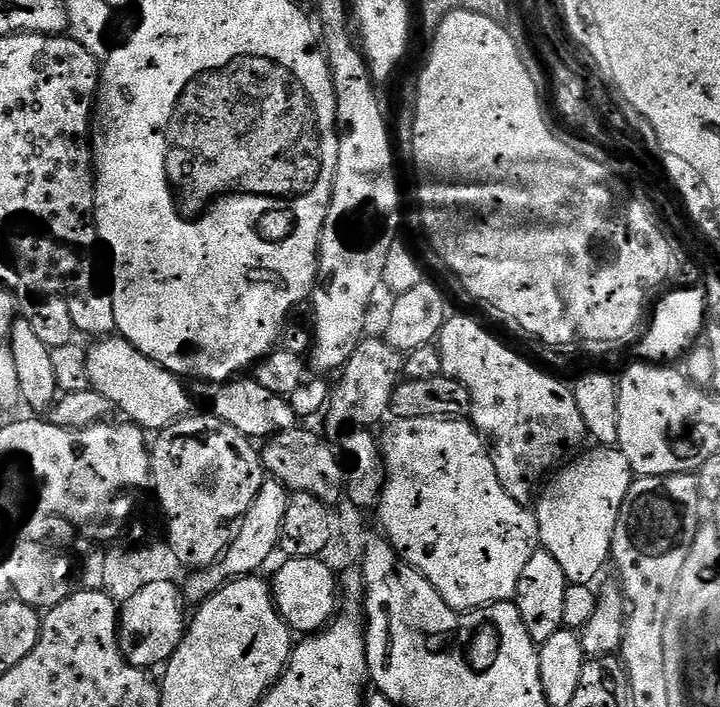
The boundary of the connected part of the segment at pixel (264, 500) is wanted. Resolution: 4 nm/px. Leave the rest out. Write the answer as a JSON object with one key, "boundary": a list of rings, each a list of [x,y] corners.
{"boundary":[[[275,478],[265,479],[262,490],[258,494],[258,498],[252,504],[252,508],[244,515],[242,523],[235,529],[232,537],[232,543],[228,546],[228,551],[224,553],[222,559],[213,564],[211,568],[201,568],[193,571],[186,580],[186,592],[189,597],[192,596],[196,602],[203,601],[205,598],[212,595],[219,588],[224,587],[229,580],[242,576],[251,576],[259,573],[260,567],[271,558],[272,555],[277,555],[280,547],[280,535],[282,534],[282,522],[286,522],[286,508],[290,499],[289,489],[285,488],[279,480]]]}

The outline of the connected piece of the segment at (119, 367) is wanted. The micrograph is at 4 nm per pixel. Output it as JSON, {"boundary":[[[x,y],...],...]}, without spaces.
{"boundary":[[[119,334],[97,339],[88,348],[88,373],[90,382],[98,394],[110,398],[113,409],[125,412],[131,423],[140,425],[149,433],[158,434],[193,411],[192,400],[184,389],[185,381],[170,370],[158,366],[142,350]]]}

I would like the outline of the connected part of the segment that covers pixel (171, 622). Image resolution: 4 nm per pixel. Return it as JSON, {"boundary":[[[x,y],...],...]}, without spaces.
{"boundary":[[[168,581],[151,583],[150,586],[143,587],[138,594],[122,604],[120,608],[120,649],[124,651],[124,657],[134,667],[152,670],[155,669],[155,664],[163,665],[171,660],[186,631],[184,600],[186,601],[186,596],[181,585]]]}

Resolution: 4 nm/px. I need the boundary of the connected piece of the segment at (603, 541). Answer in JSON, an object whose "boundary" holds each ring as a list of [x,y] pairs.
{"boundary":[[[596,446],[593,449],[593,452],[581,451],[573,464],[565,463],[547,481],[548,489],[541,496],[539,493],[534,504],[540,531],[539,547],[554,554],[569,584],[591,585],[604,563],[609,563],[618,514],[634,479],[630,462],[626,462],[619,447]]]}

